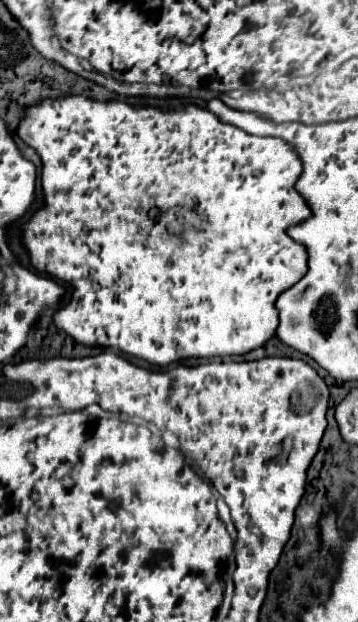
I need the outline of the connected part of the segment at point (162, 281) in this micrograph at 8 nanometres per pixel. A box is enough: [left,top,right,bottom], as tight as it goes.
[17,95,311,367]

